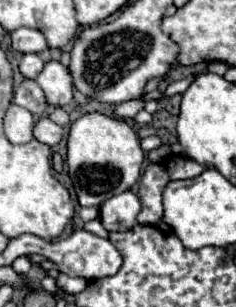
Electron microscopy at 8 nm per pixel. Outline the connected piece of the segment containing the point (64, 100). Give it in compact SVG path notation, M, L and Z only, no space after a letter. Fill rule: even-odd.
M58 61L46 63L40 77L36 77L36 83L42 87L48 105L64 107L72 101L72 89L74 89L72 77L62 63Z

